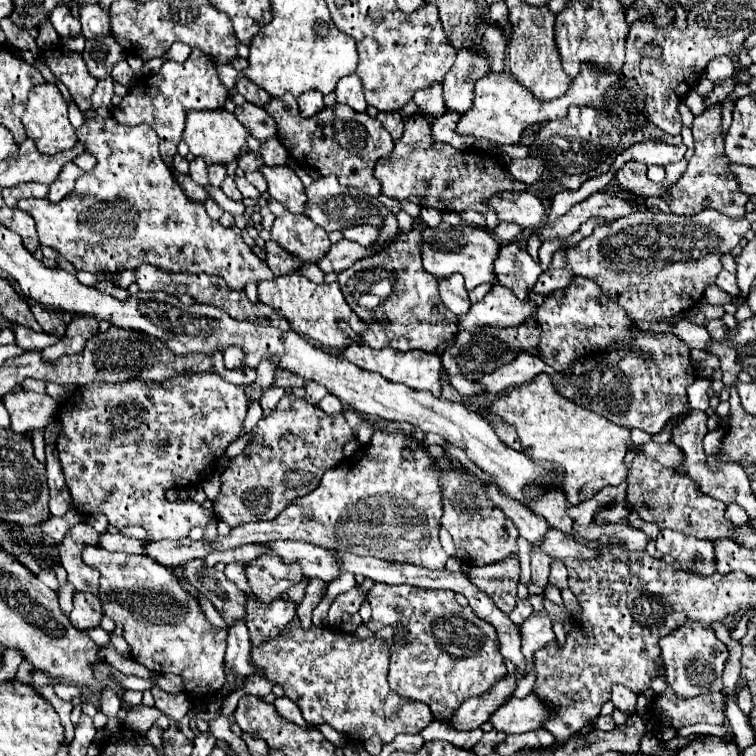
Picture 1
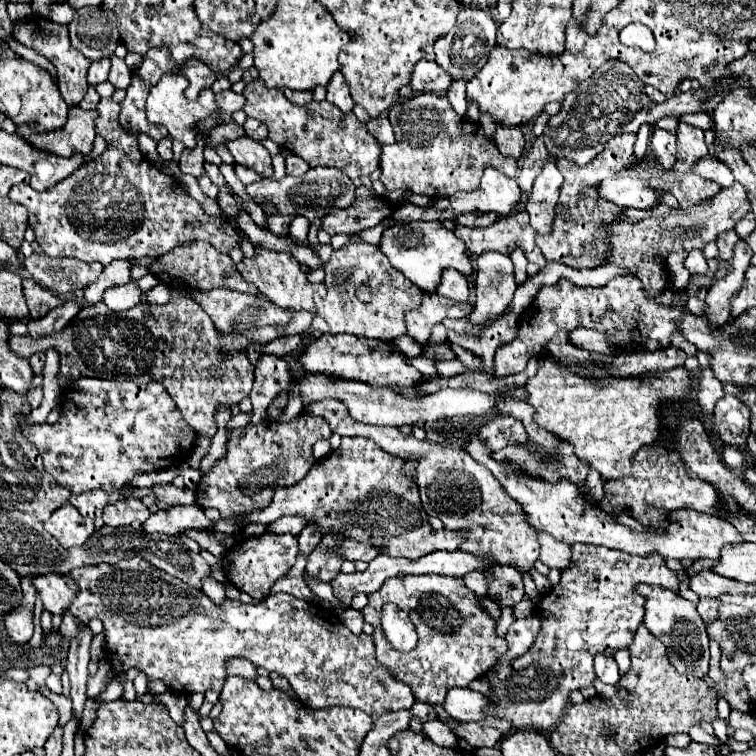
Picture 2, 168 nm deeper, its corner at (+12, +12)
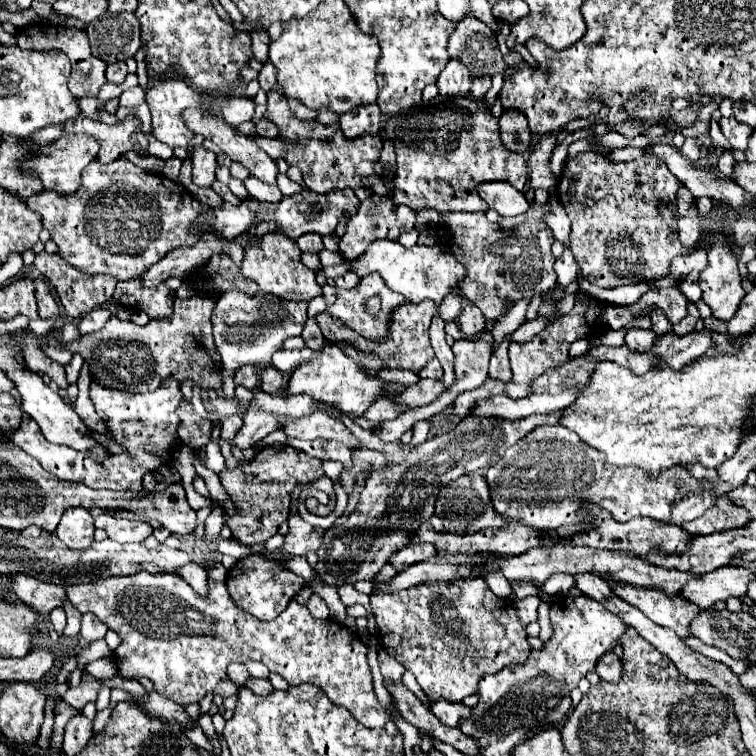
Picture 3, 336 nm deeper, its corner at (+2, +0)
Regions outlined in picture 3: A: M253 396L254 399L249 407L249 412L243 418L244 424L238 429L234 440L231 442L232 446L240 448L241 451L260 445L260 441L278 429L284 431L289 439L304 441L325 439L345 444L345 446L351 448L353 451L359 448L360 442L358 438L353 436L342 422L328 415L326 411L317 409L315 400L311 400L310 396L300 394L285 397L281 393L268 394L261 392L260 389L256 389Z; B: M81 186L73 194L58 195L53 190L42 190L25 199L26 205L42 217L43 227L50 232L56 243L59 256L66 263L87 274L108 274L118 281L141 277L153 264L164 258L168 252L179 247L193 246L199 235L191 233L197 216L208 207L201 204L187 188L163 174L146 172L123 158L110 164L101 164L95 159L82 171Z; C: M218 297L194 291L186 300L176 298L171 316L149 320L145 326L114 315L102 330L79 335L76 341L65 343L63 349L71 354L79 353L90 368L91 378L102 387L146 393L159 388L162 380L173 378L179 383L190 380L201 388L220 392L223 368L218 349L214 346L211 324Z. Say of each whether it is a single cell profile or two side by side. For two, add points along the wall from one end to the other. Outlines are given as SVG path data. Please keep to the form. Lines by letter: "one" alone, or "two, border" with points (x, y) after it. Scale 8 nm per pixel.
A: two, border (317, 409), (307, 415), (288, 420), (281, 428)
B: one
C: one

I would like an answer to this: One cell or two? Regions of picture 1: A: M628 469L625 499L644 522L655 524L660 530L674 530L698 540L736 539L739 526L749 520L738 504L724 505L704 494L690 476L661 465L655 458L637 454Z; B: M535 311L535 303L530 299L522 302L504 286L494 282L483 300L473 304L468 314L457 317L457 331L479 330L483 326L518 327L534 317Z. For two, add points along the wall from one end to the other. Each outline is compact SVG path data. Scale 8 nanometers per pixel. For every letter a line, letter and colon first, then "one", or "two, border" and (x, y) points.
A: two, border (727, 505), (726, 517), (738, 527)
B: one

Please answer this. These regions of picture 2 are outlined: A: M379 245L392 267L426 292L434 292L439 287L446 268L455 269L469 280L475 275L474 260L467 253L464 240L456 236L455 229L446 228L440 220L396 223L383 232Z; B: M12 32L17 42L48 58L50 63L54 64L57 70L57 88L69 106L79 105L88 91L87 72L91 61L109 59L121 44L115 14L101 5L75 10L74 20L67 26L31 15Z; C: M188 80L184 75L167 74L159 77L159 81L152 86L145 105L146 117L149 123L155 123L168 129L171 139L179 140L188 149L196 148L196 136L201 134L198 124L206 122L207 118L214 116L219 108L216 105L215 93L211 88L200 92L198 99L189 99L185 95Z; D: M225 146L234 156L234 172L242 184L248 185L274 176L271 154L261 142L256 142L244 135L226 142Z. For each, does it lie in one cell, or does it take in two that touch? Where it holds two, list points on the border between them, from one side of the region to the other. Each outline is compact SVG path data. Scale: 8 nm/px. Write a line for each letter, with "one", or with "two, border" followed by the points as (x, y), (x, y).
A: one
B: two, border (67, 26), (70, 43), (90, 61)
C: one
D: two, border (235, 163), (252, 169), (261, 178)

